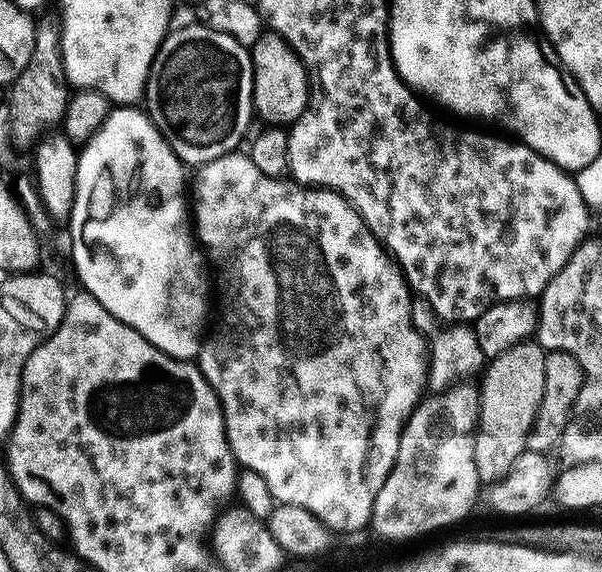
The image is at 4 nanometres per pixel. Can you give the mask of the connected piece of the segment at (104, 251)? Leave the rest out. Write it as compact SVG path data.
M119 105L107 113L106 118L99 124L97 130L85 140L84 145L77 151L77 166L74 174L74 200L78 203L72 206L68 219L70 226L70 258L74 261L74 270L82 281L81 289L88 293L104 307L112 316L128 324L144 340L172 358L183 360L197 359L204 337L202 325L206 322L206 309L212 306L212 282L208 277L208 266L203 255L196 249L196 238L192 233L191 223L188 221L188 198L182 193L188 190L187 167L174 155L174 149L166 142L166 137L158 131L150 121L150 115L134 106Z

